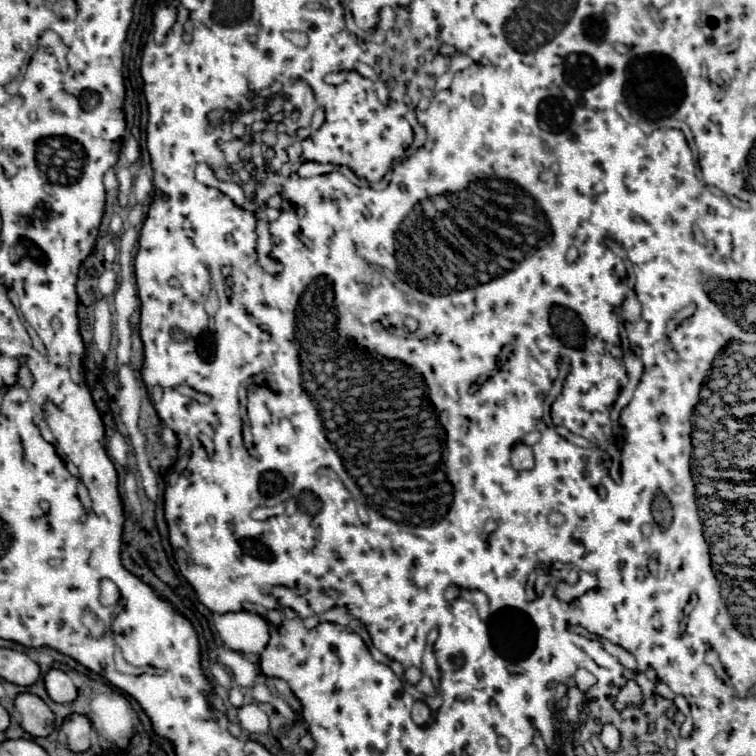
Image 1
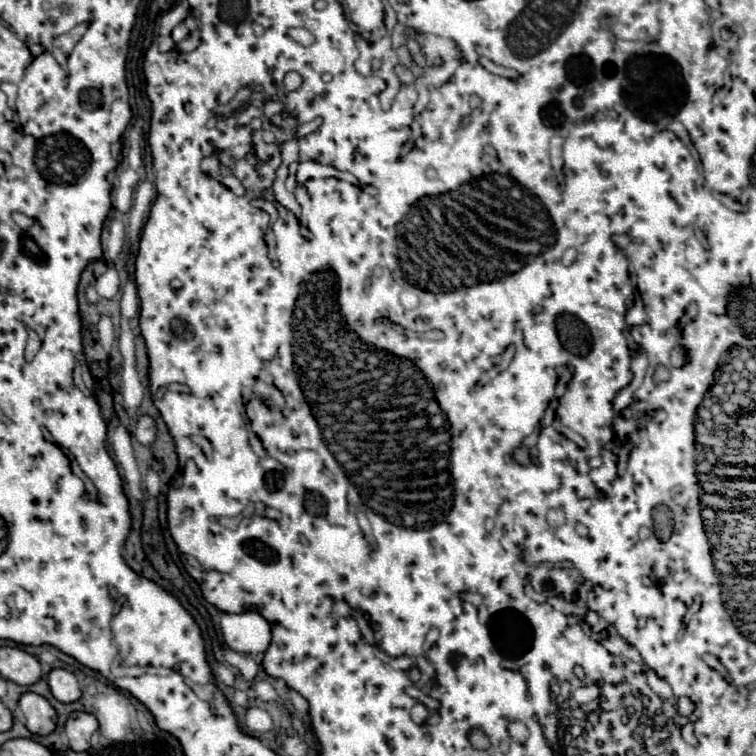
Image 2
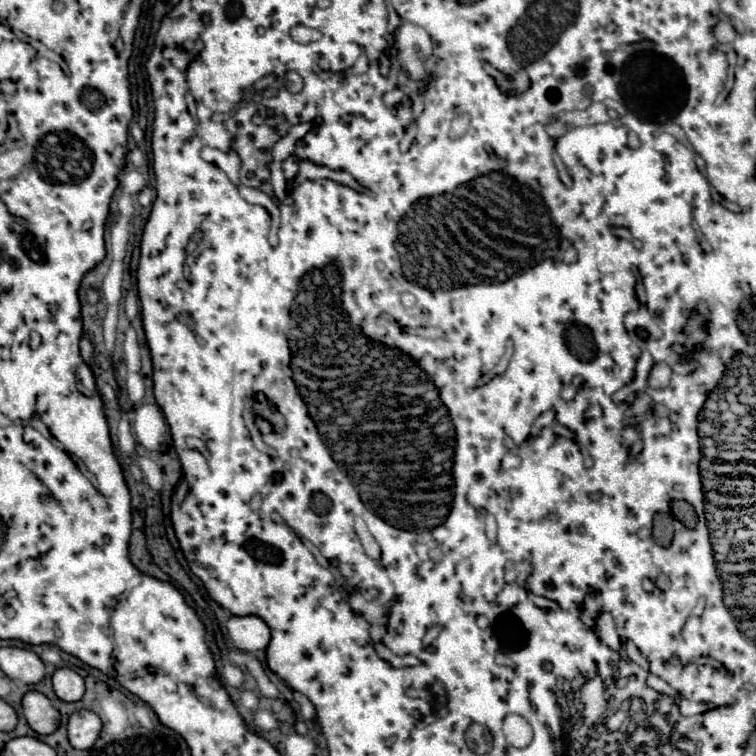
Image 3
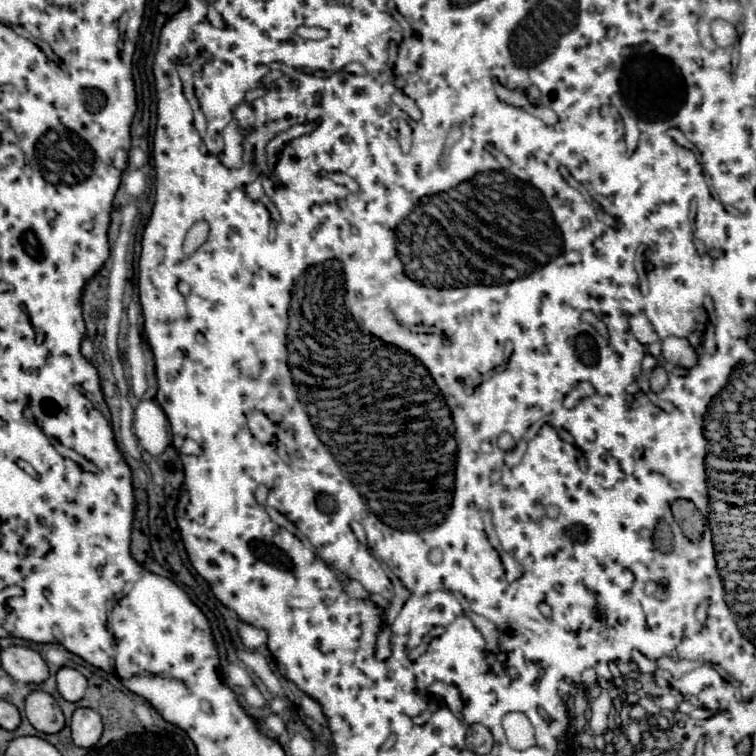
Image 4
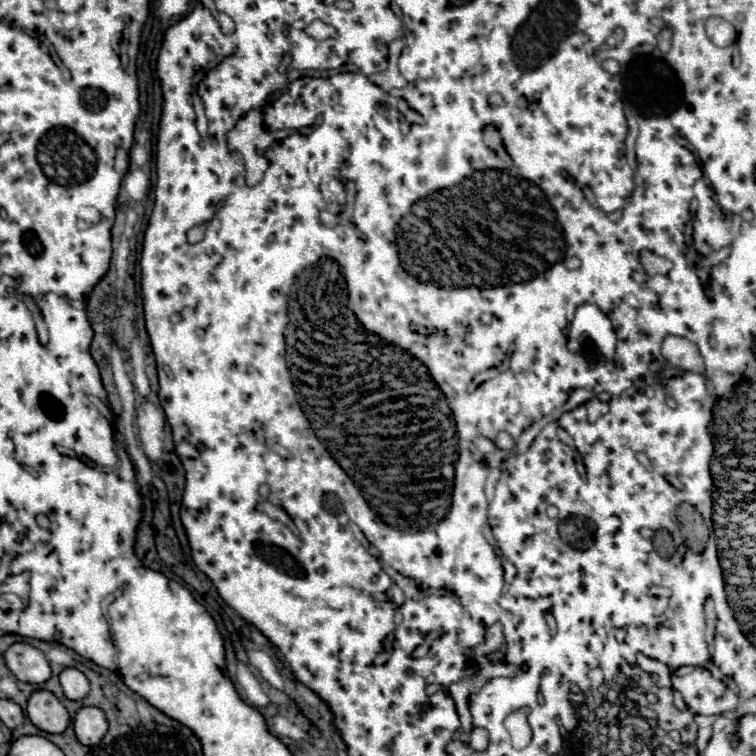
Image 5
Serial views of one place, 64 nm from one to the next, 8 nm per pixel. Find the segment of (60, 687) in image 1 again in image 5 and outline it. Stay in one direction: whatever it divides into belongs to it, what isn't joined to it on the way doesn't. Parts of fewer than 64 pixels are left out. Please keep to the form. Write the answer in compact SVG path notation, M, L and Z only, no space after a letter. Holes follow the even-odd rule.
M76 668L62 670L60 684L62 684L62 690L64 690L66 698L70 698L70 700L82 700L90 692L88 678Z

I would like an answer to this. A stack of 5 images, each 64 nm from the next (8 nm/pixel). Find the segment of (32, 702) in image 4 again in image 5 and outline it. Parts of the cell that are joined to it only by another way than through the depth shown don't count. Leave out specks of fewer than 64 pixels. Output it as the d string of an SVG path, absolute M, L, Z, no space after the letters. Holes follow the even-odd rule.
M36 690L28 700L28 718L48 734L60 734L68 728L70 716L64 704L48 690Z

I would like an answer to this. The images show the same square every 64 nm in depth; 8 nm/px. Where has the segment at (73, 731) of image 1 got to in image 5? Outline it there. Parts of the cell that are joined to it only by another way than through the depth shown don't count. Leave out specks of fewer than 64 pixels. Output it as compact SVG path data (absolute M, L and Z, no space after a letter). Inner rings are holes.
M88 706L78 710L76 718L74 718L74 730L76 730L76 738L86 744L86 746L94 746L98 744L106 732L108 732L108 720L106 714L96 708L96 706Z

